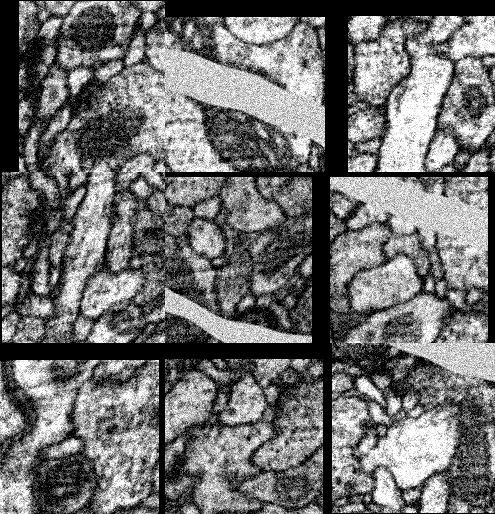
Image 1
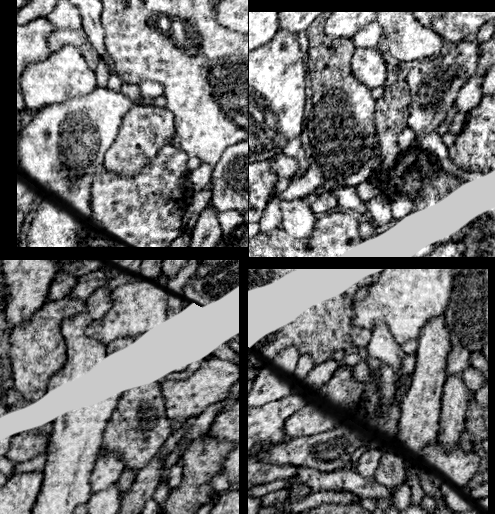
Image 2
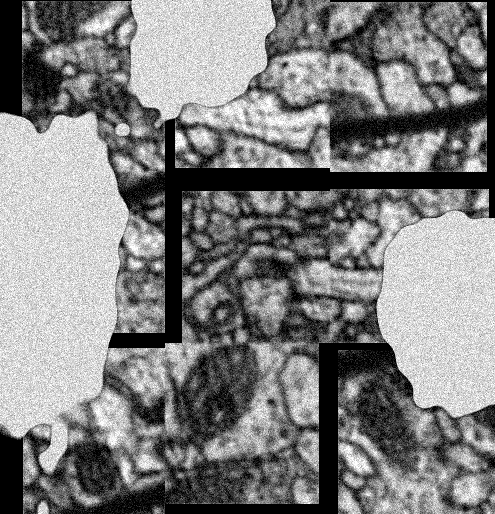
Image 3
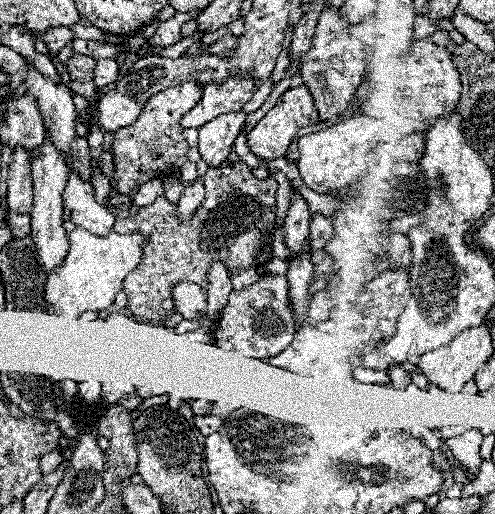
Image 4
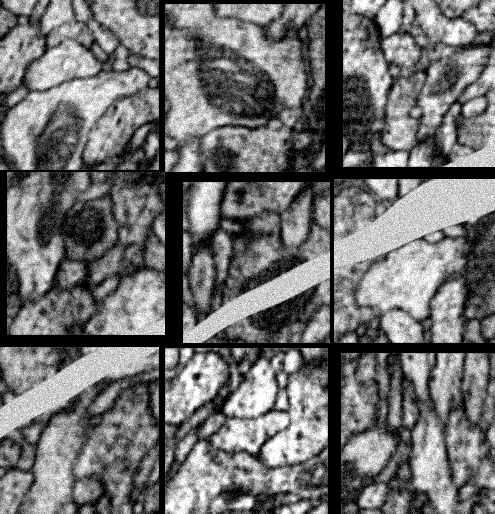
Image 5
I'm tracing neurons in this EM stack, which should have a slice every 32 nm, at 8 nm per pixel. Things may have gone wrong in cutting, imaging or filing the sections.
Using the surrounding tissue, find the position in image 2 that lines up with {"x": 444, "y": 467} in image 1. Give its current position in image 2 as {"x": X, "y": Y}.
{"x": 441, "y": 314}

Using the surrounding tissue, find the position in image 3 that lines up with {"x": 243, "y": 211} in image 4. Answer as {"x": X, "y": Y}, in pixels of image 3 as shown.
{"x": 377, "y": 407}

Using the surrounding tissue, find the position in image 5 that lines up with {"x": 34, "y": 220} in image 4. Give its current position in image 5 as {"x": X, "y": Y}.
{"x": 459, "y": 335}

